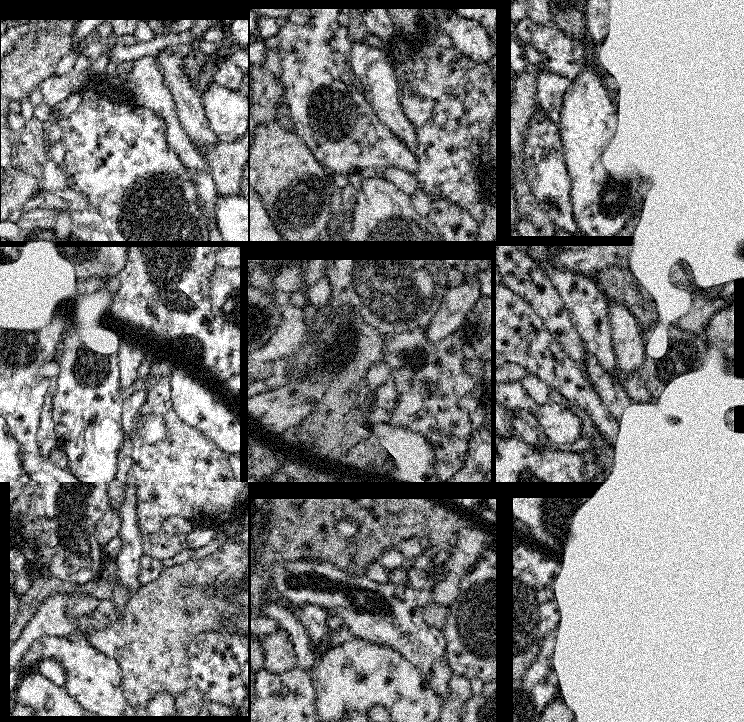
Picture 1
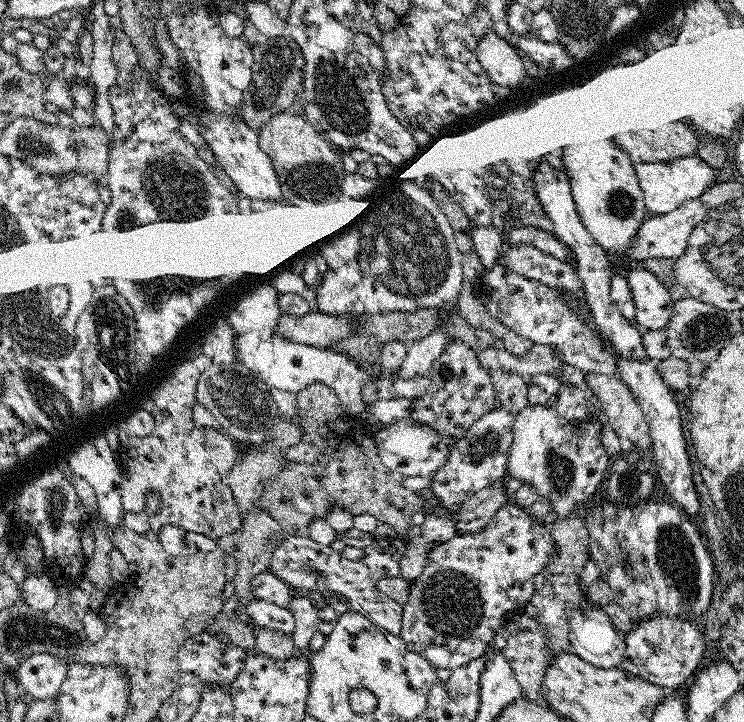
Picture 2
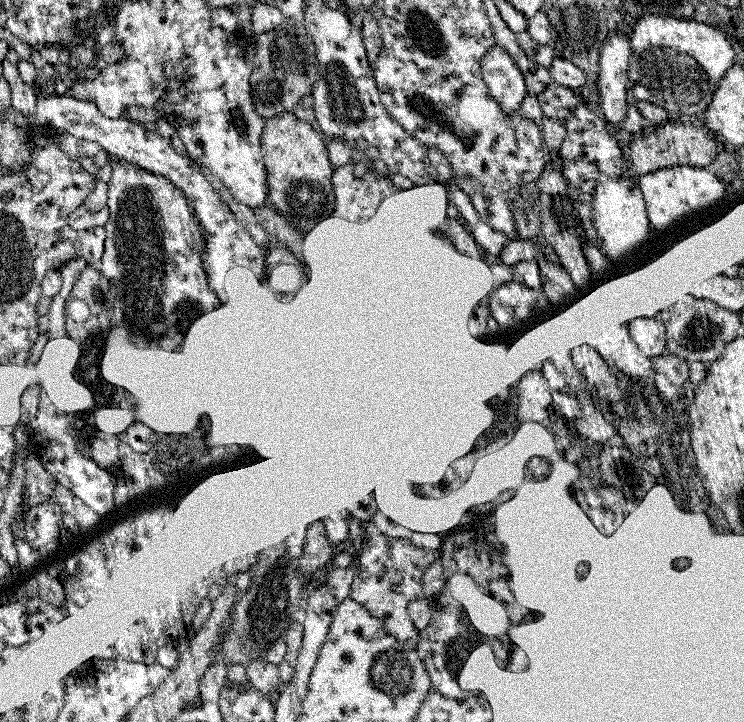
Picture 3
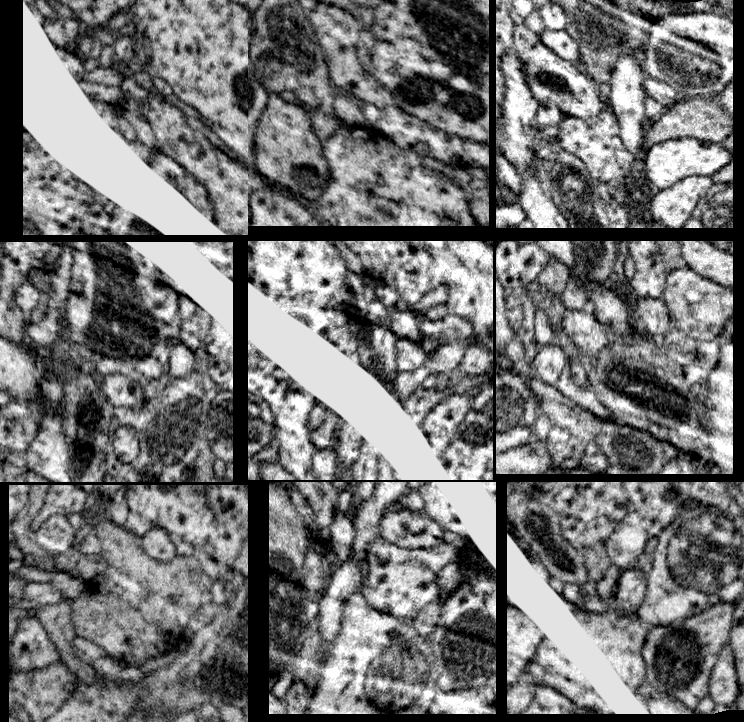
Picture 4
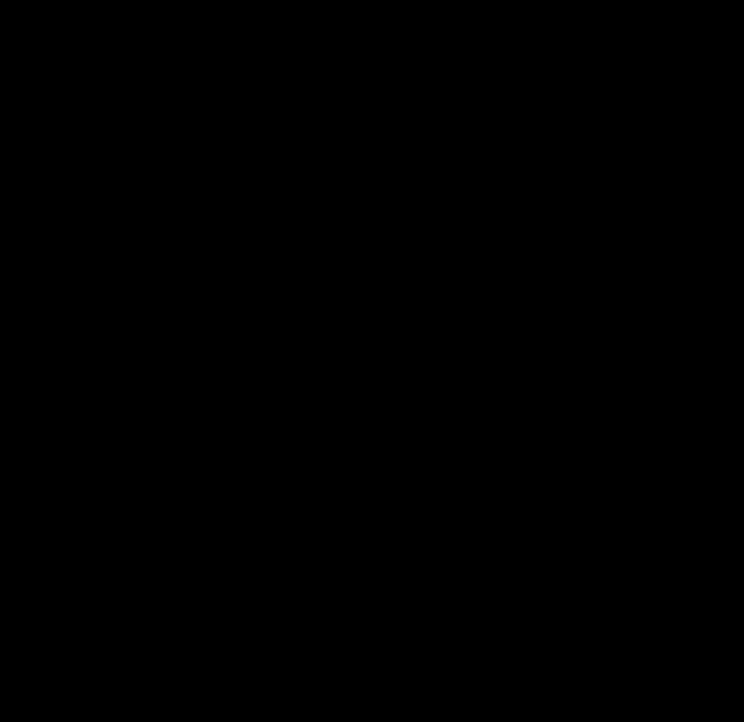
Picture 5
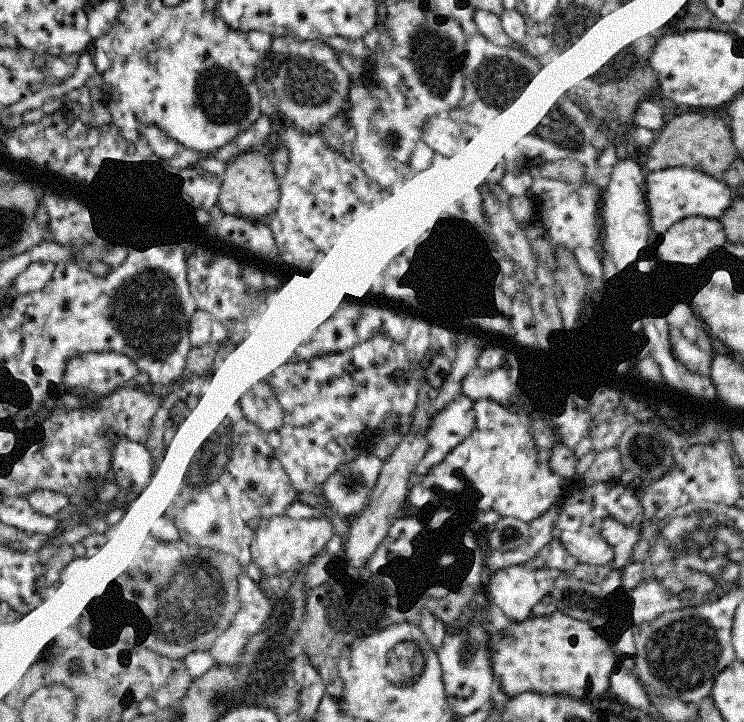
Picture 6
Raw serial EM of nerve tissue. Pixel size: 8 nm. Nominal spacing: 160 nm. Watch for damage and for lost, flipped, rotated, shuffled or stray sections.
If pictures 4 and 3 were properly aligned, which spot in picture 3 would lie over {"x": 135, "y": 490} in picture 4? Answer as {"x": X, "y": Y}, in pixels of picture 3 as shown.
{"x": 127, "y": 482}

